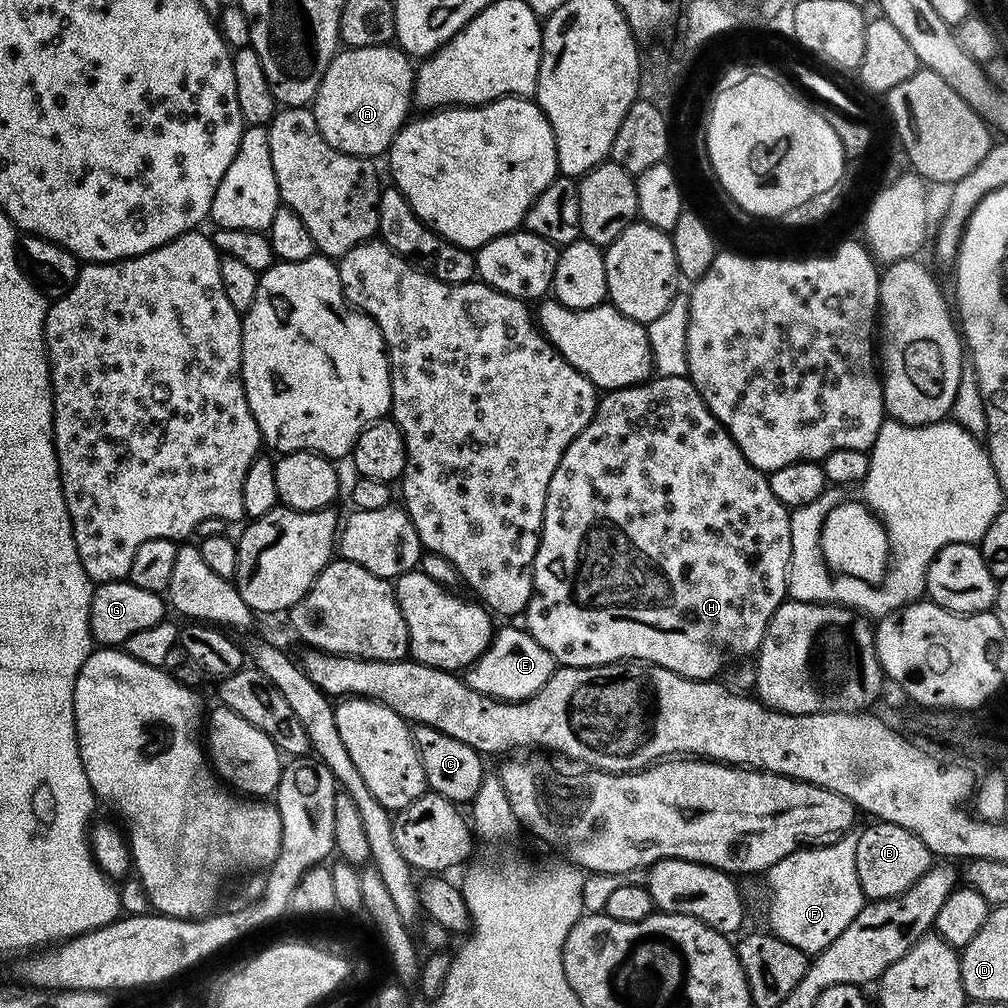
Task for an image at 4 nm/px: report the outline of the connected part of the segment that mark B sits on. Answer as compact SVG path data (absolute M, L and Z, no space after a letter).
M872 822L865 832L859 833L857 842L858 882L861 883L861 888L869 901L894 898L910 890L910 886L914 886L914 882L918 882L918 878L932 867L933 863L934 857L931 850L914 833L902 826Z

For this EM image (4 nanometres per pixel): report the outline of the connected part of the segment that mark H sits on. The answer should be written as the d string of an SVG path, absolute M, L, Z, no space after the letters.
M657 375L641 384L605 391L599 397L596 413L592 416L592 421L586 426L586 430L582 430L582 434L578 434L578 438L574 438L574 442L570 442L570 446L566 446L566 450L558 462L558 470L554 470L554 478L550 478L550 486L546 494L544 525L540 527L540 545L536 551L534 566L532 567L532 597L526 609L526 617L528 616L526 631L537 640L543 650L549 651L557 665L565 668L597 668L599 664L643 662L645 664L657 664L674 674L685 676L688 680L710 680L719 677L718 674L724 667L727 669L729 666L735 665L741 658L748 658L759 652L760 643L766 634L766 626L770 622L774 610L778 610L778 606L784 603L788 596L788 568L790 565L792 565L792 518L790 510L782 502L778 502L778 498L774 498L774 490L770 490L767 475L758 471L742 454L742 450L738 450L734 438L730 438L730 434L724 429L722 422L718 422L718 418L714 418L714 414L708 409L702 398L702 394L698 394L698 390L687 376Z

